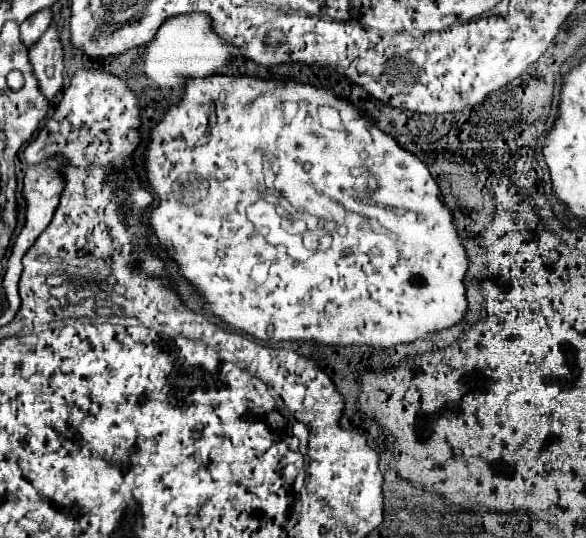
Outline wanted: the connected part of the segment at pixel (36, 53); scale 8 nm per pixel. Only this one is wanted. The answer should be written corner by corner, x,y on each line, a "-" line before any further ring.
51,26
33,48
29,48
29,62
37,76
39,88
47,100
53,100
63,86
63,48
59,42
59,32

